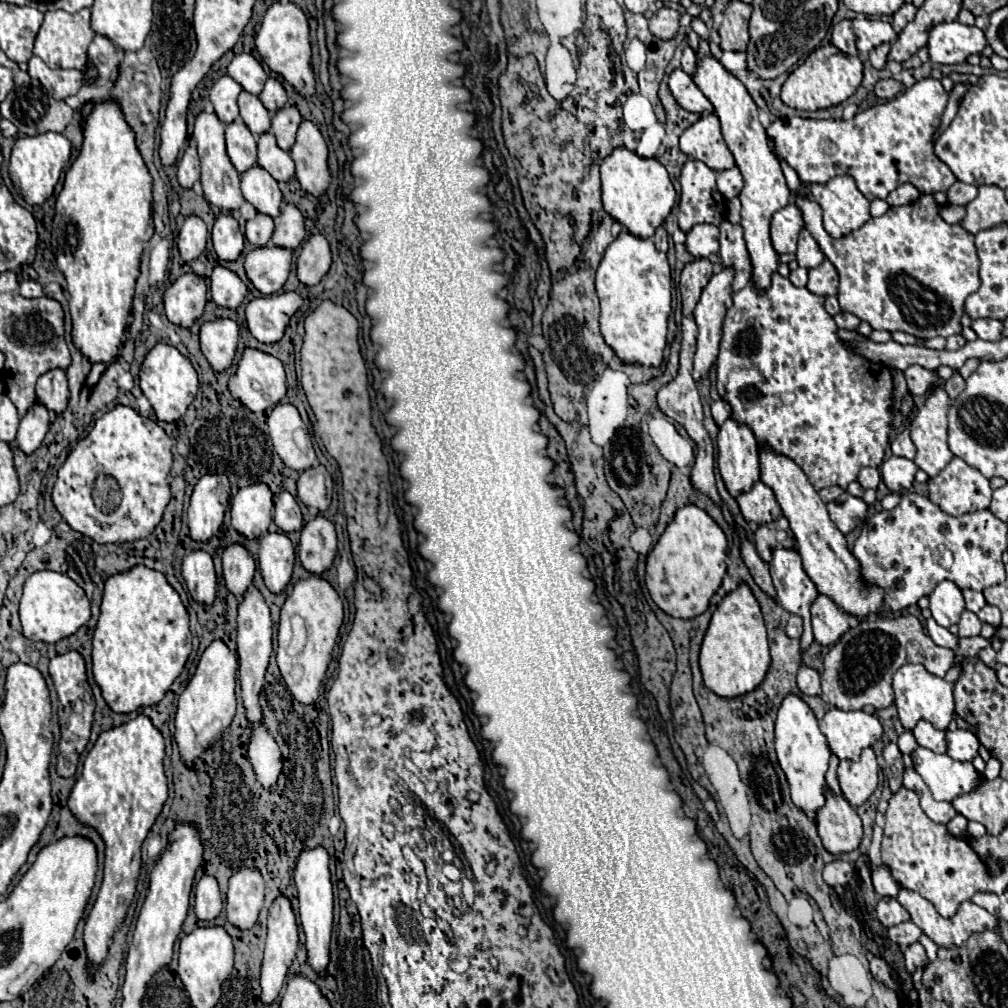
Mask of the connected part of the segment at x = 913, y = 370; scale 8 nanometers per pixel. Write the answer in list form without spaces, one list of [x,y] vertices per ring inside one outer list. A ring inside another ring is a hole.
[[[910,366],[904,372],[904,376],[906,376],[906,382],[912,382],[912,394],[914,396],[924,396],[932,388],[942,388],[944,386],[938,372],[926,370],[922,366]]]

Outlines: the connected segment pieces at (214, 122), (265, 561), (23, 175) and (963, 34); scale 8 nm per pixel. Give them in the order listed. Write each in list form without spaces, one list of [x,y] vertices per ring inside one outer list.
[[[200,112],[196,116],[194,138],[198,142],[198,154],[200,154],[200,164],[202,164],[202,188],[204,188],[206,200],[226,212],[238,210],[244,204],[244,196],[240,192],[240,174],[228,160],[228,154],[224,148],[224,124],[218,120],[214,112]]]
[[[272,532],[260,538],[260,572],[266,586],[278,594],[286,588],[292,576],[296,550],[284,532]]]
[[[44,132],[38,136],[26,136],[16,140],[12,148],[12,156],[10,156],[8,174],[14,184],[14,190],[26,200],[26,204],[40,206],[52,196],[54,186],[58,184],[60,172],[70,160],[70,148],[72,148],[70,140],[56,132]]]
[[[958,20],[936,24],[930,30],[930,60],[938,64],[960,64],[970,54],[982,54],[984,46],[984,32],[976,26],[964,26]]]

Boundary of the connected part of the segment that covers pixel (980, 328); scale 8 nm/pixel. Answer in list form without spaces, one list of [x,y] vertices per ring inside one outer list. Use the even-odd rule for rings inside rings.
[[[980,318],[980,320],[972,322],[972,330],[978,334],[978,338],[988,340],[988,342],[1000,340],[1002,328],[1004,328],[1004,324],[1000,320],[992,320],[992,318]]]

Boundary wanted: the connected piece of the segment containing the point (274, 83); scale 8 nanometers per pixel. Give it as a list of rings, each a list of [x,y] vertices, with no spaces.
[[[268,78],[266,84],[264,84],[264,90],[260,92],[260,100],[268,108],[270,114],[274,114],[276,110],[280,110],[286,104],[286,100],[288,100],[282,82],[276,80],[276,78]]]

